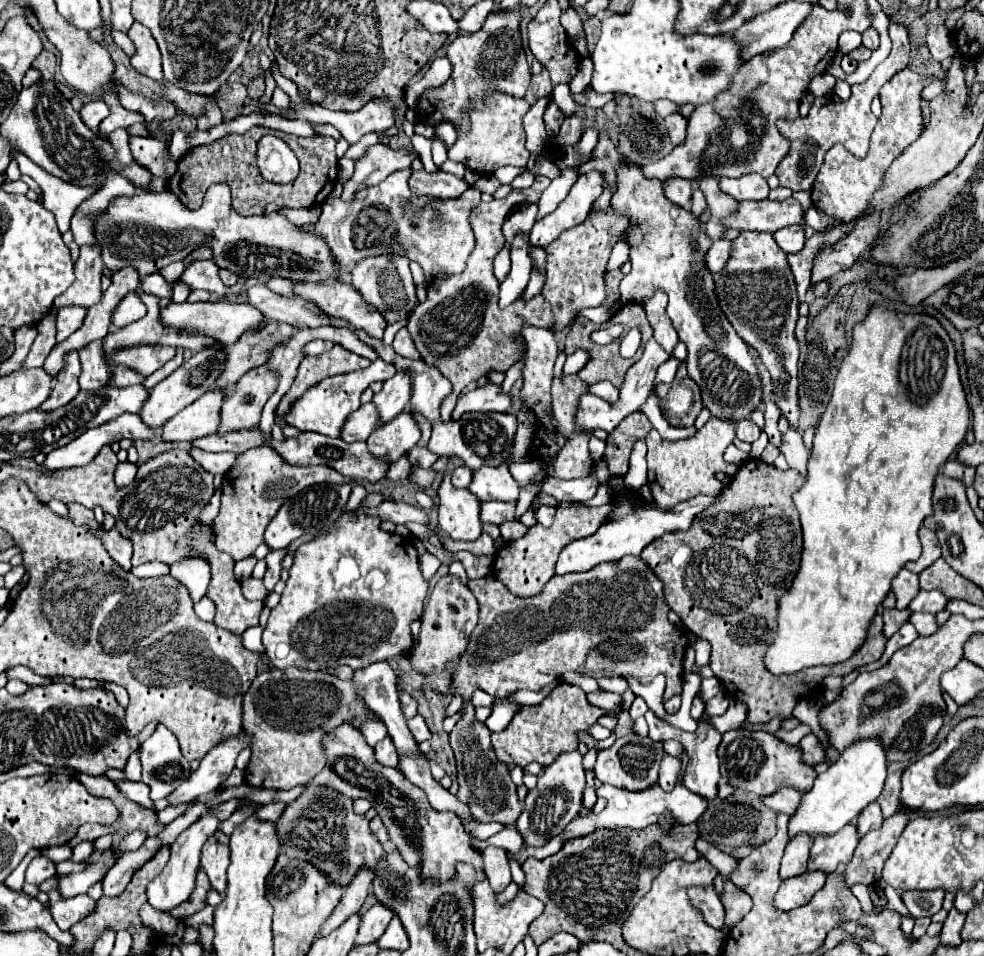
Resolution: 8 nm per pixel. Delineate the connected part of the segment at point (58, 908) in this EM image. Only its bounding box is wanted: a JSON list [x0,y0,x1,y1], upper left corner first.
[47,891,95,930]

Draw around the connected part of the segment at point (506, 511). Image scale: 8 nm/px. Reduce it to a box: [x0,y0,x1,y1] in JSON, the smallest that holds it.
[481,502,515,524]

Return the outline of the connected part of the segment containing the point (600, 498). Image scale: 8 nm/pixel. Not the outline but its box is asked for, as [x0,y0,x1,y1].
[580,484,612,507]

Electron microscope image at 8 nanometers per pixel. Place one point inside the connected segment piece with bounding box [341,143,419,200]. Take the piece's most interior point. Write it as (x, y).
(378, 162)

